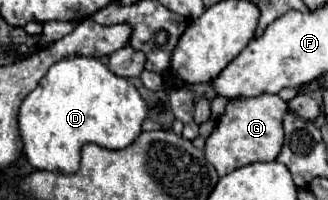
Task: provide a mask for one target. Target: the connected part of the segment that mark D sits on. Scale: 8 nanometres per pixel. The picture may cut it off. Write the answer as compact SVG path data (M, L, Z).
M78 56L56 62L48 74L38 82L38 86L26 96L20 106L20 132L24 142L24 152L28 162L36 170L50 170L62 174L76 174L80 168L80 154L84 144L98 144L108 150L120 150L130 146L142 132L142 122L148 116L146 102L138 94L138 90L128 82L128 78L116 76L102 64L98 58Z

